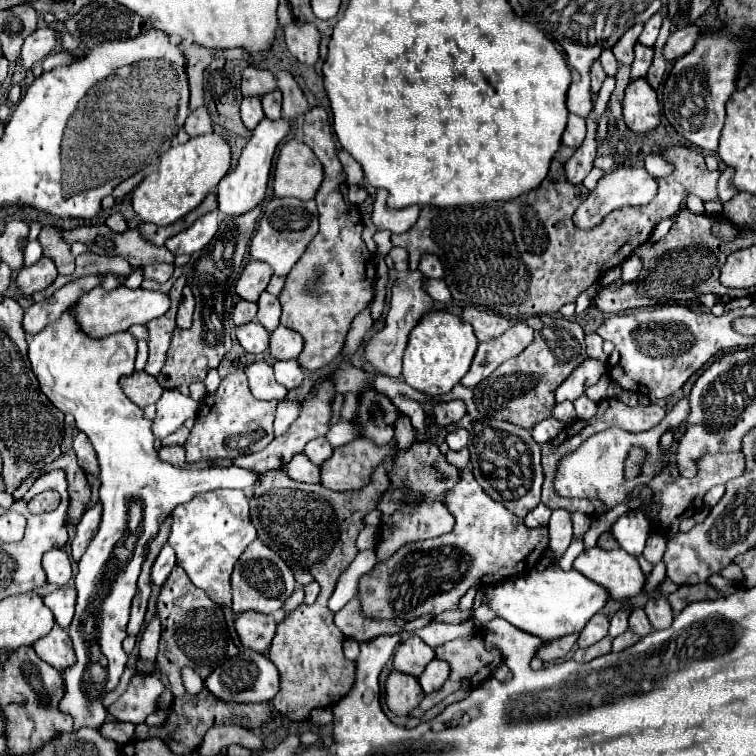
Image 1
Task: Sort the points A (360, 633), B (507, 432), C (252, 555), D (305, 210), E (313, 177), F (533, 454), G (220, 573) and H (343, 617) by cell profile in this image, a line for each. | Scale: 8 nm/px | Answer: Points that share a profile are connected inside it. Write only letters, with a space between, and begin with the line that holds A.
A H
B F
C
D
E
G

